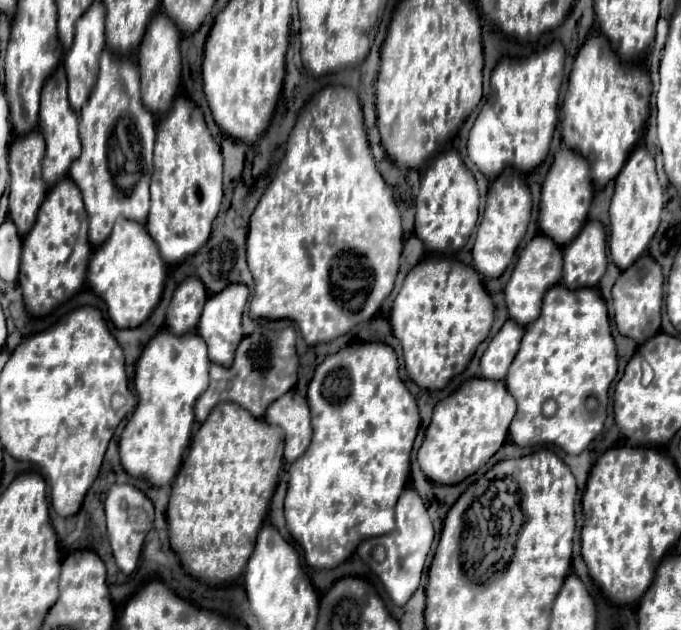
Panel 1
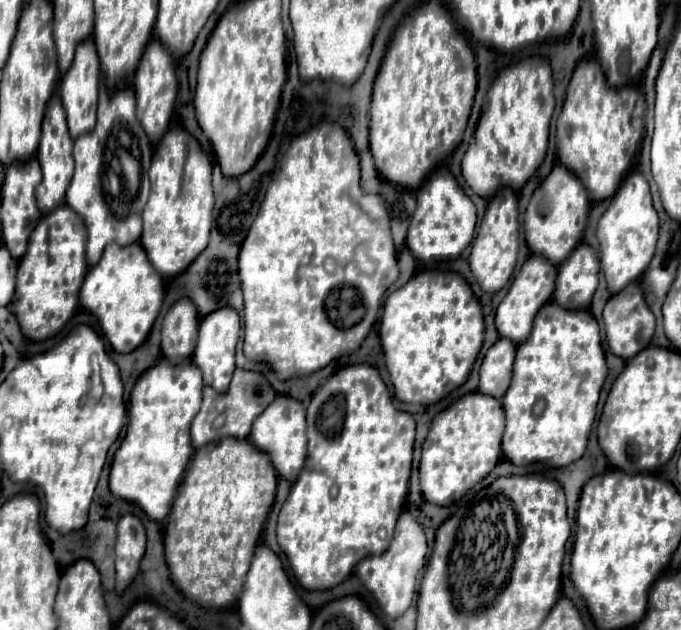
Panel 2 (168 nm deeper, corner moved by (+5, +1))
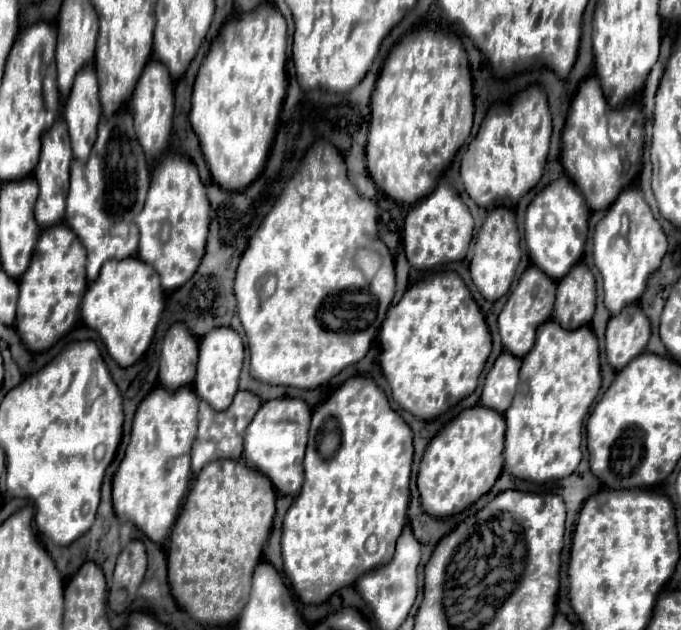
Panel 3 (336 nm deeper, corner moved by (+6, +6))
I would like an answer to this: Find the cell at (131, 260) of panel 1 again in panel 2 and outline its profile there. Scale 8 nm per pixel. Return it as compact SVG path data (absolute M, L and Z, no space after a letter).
M110 243L102 259L88 269L80 289L80 303L98 317L110 345L120 353L134 351L146 339L160 311L162 297L164 279L150 267L150 259L146 259L146 251L142 251L140 243L130 243L130 247Z

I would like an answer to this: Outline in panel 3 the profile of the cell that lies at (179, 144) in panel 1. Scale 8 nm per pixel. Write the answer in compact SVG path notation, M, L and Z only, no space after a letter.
M165 156L151 176L151 188L145 200L143 212L137 216L141 230L137 256L153 266L161 278L163 290L181 288L201 264L205 256L205 242L209 232L209 202L205 186L199 180L195 164L187 156Z

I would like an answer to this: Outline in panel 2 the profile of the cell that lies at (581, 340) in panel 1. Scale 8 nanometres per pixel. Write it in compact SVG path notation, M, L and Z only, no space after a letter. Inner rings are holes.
M554 299L546 303L546 307L542 307L542 311L538 311L534 319L534 331L530 333L530 339L526 339L526 343L516 349L512 381L502 397L502 405L506 411L506 431L502 437L504 457L516 465L542 461L552 467L566 467L572 461L580 459L596 419L596 405L606 379L606 371L608 367L602 349L600 327L594 315L588 309L566 311L564 307L558 307ZM538 397L546 399L546 409L540 417L532 415L532 405Z

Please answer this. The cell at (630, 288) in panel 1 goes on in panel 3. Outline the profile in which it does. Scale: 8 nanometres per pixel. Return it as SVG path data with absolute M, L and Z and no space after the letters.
M633 304L627 306L619 316L613 316L607 324L605 332L605 354L607 362L621 370L625 368L635 356L645 350L651 336L649 320L643 310Z

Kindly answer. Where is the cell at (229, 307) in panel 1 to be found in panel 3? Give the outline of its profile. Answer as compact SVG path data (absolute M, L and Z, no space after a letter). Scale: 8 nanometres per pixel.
M215 328L209 332L199 344L199 364L197 364L197 380L195 394L205 400L213 410L227 410L239 390L239 376L245 360L245 348L241 336L231 328Z

